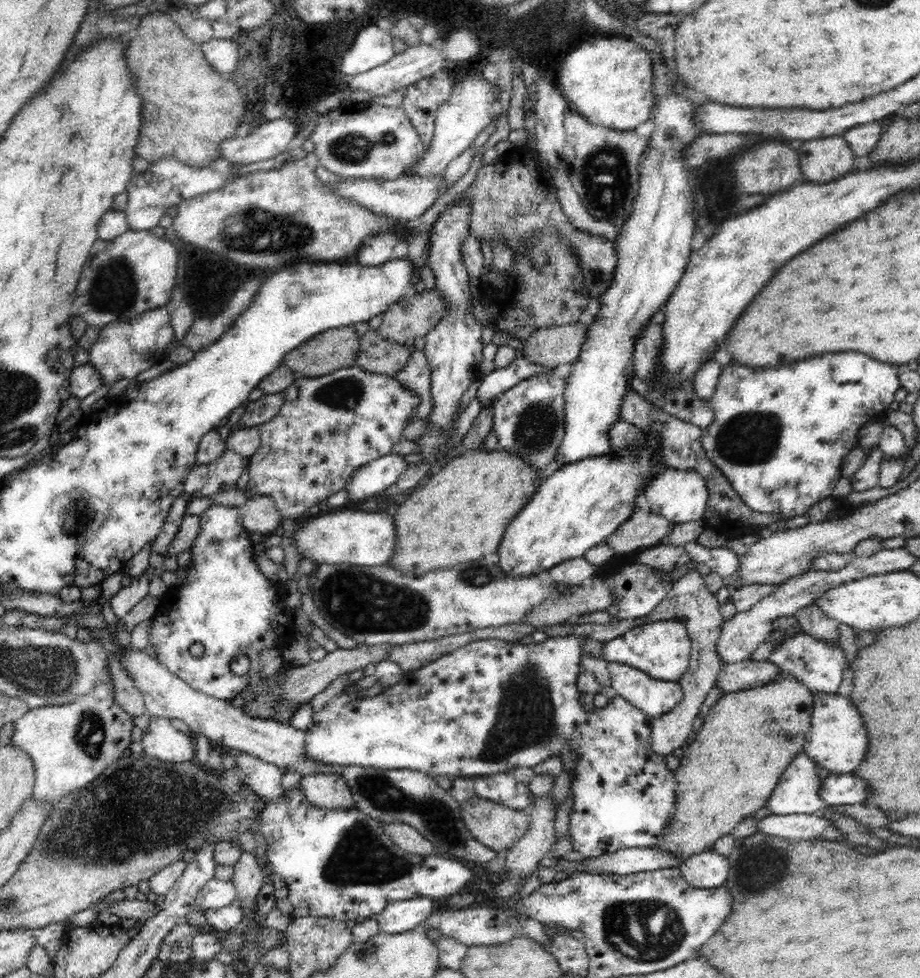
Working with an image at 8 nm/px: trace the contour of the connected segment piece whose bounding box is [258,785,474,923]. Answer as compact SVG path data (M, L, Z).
M298 785L290 788L284 793L284 796L276 799L265 800L262 807L262 812L260 812L259 818L259 832L264 835L267 842L268 856L267 862L270 865L272 872L280 874L286 882L288 888L288 900L293 906L292 917L322 917L331 918L340 922L345 923L347 920L352 920L358 918L358 916L364 916L367 919L376 918L390 903L396 901L403 901L415 898L444 898L450 895L460 892L468 884L468 880L472 878L472 866L466 864L464 861L459 861L458 859L451 860L448 858L443 858L438 854L428 856L420 856L418 854L410 854L405 850L402 850L386 833L384 833L384 823L376 818L368 816L364 811L358 809L358 807L348 807L346 809L324 809L322 807L317 807L312 805L306 796L302 793L302 790Z

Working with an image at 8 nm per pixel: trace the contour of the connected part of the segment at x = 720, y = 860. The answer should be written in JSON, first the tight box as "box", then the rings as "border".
{"box":[678,850,730,889],"border":[[[715,850],[693,854],[678,866],[686,882],[694,888],[714,889],[725,884],[730,861]]]}

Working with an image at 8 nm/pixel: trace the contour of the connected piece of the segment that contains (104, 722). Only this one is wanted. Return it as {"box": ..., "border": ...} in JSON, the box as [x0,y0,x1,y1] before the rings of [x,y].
{"box":[11,682,135,806],"border":[[[113,682],[96,684],[90,694],[80,694],[70,702],[60,706],[44,706],[29,710],[15,722],[16,729],[12,732],[11,744],[26,751],[32,757],[34,773],[36,773],[32,799],[42,799],[53,806],[64,797],[79,790],[98,778],[99,774],[112,766],[124,756],[124,750],[132,743],[132,729],[135,727],[133,717],[128,715],[114,702],[115,687]]]}

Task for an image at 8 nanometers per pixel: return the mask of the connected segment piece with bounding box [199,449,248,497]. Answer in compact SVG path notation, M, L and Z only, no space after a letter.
M229 449L209 464L209 474L206 486L199 491L201 496L210 496L223 490L236 487L238 478L242 476L244 468L247 468L248 458L239 456Z

